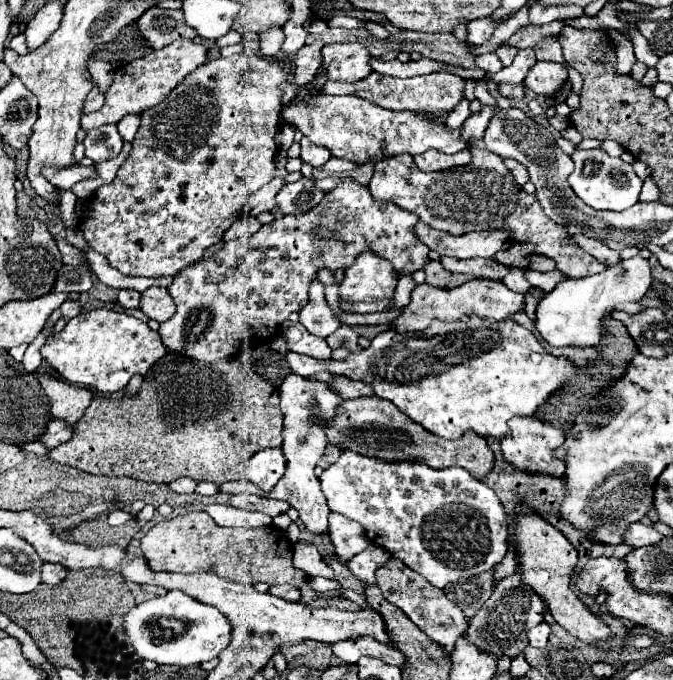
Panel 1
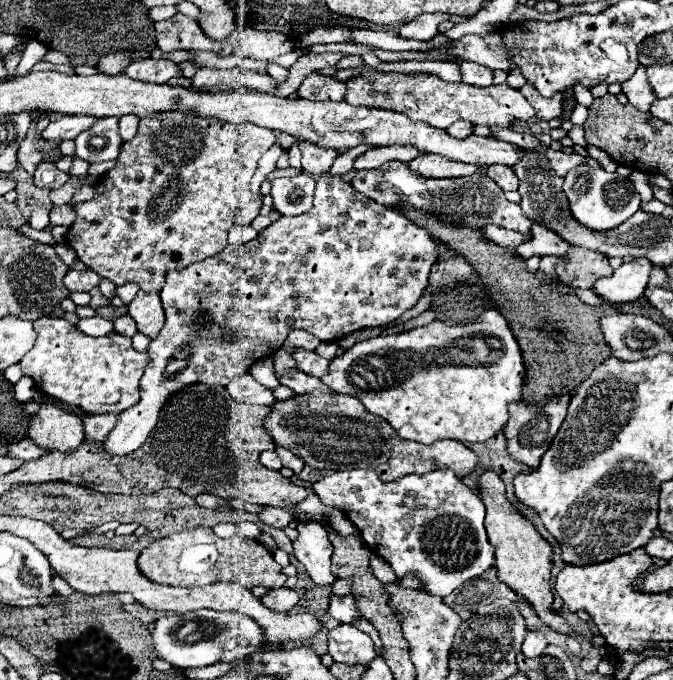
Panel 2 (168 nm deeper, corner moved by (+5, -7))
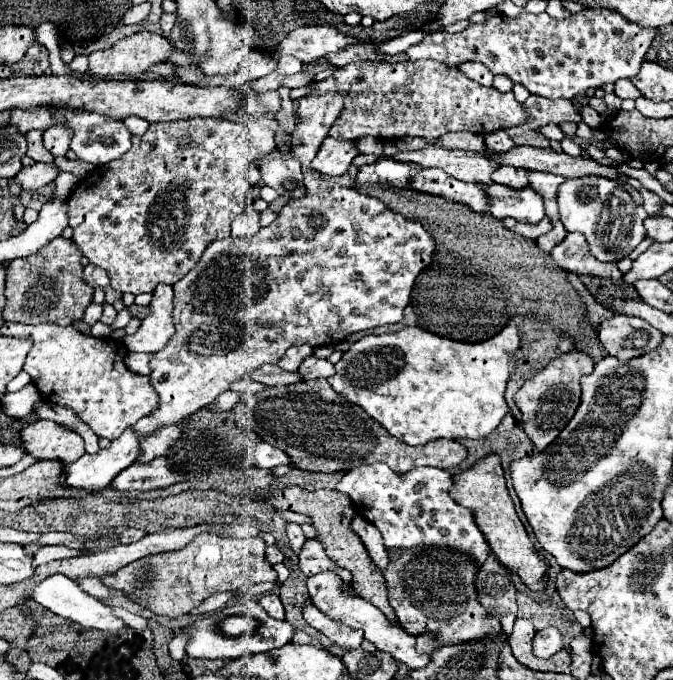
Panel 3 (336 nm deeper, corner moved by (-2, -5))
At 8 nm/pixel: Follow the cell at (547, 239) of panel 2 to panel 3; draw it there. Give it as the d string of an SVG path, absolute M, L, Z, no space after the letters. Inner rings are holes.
M491 184L489 188L489 214L501 214L511 216L519 222L531 222L537 224L541 218L545 218L543 198L533 188L509 188L501 184Z

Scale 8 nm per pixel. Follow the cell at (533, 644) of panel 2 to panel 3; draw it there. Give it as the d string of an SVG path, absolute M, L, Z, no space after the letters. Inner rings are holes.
M545 628L537 632L533 638L533 654L539 658L549 658L561 648L563 648L563 640L557 628Z

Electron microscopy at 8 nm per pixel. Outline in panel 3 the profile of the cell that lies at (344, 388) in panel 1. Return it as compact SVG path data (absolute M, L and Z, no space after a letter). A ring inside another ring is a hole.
M265 364L259 370L255 370L255 374L247 376L247 378L253 378L267 386L277 386L277 384L285 386L285 384L295 384L301 380L301 376L297 372L287 372L287 370L279 368L277 364Z

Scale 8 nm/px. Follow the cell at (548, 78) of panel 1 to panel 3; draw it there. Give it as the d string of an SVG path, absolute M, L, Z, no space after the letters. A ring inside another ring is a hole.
M529 96L525 100L525 110L529 110L531 120L525 126L507 130L507 134L511 138L517 134L525 134L525 130L533 130L533 126L581 122L581 114L575 110L571 100L549 100L549 98L541 98L541 96Z

